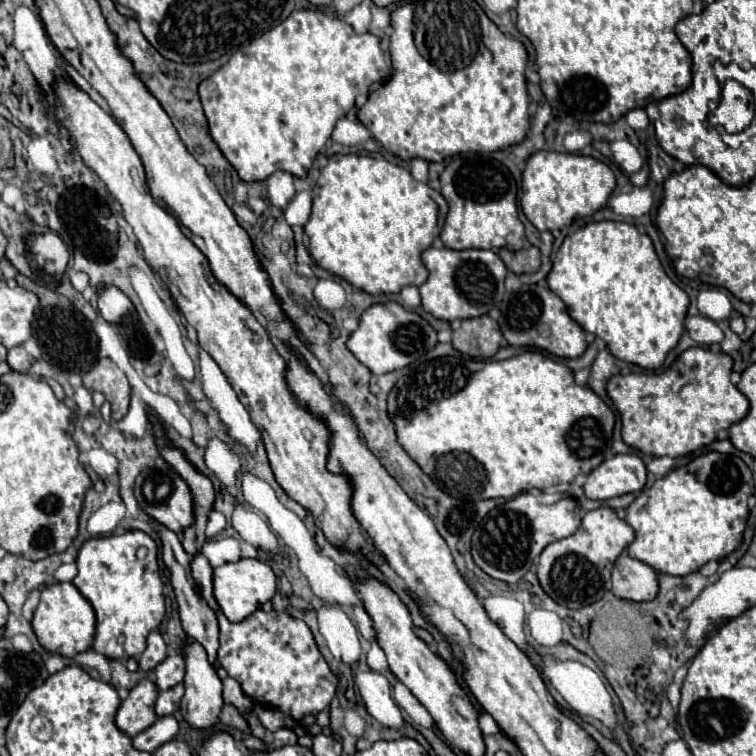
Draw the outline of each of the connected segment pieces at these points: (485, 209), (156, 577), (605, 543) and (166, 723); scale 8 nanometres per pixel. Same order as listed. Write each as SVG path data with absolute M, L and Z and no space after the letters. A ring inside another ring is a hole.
M490 156L454 158L440 174L442 196L450 210L440 234L446 248L508 248L520 250L524 242L524 224L518 218L518 186L510 170Z
M140 530L90 538L82 544L76 566L78 576L74 578L74 586L96 610L96 636L92 650L116 660L124 656L126 644L128 658L142 654L146 648L146 636L160 626L166 614L156 542Z
M598 508L586 512L580 528L558 542L544 548L538 562L538 580L544 592L558 604L566 608L582 608L598 602L604 592L610 590L610 570L626 546L634 540L634 528L616 516L612 508Z
M174 716L158 718L158 722L154 722L150 728L134 736L134 746L144 752L154 752L158 746L170 742L176 736L176 732L178 732L178 722Z

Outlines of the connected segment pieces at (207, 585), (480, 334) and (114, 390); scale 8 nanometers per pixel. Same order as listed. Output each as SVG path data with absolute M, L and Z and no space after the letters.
M196 554L192 558L192 578L208 606L218 616L218 662L228 672L228 676L232 676L242 686L242 692L252 698L252 702L276 708L296 722L302 722L308 714L316 716L330 706L338 680L320 654L304 620L298 620L286 612L258 610L258 624L234 624L220 612L220 606L212 594L212 566L204 554Z
M490 316L462 320L460 328L452 334L452 346L472 358L490 358L498 352L502 332Z
M102 358L98 364L84 374L84 386L88 390L98 390L106 396L112 406L112 420L118 422L128 412L130 406L130 384L124 372L110 360Z

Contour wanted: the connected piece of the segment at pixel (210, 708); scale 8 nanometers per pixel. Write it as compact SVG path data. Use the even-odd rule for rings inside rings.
M188 640L184 658L186 658L186 676L184 676L186 694L184 694L182 704L180 704L182 718L196 730L214 728L218 724L218 720L220 720L220 710L224 706L224 702L222 702L222 682L216 676L216 670L212 668L212 664L208 662L206 650L198 642Z

